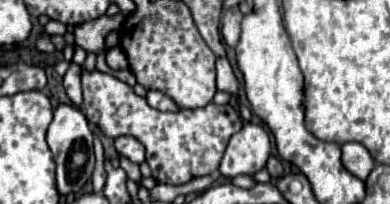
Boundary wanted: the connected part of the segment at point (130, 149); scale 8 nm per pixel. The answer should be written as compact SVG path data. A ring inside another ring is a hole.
M118 137L118 139L114 139L114 145L116 145L116 151L122 157L126 157L126 159L130 159L134 163L144 161L144 145L138 139L134 139L134 137Z

